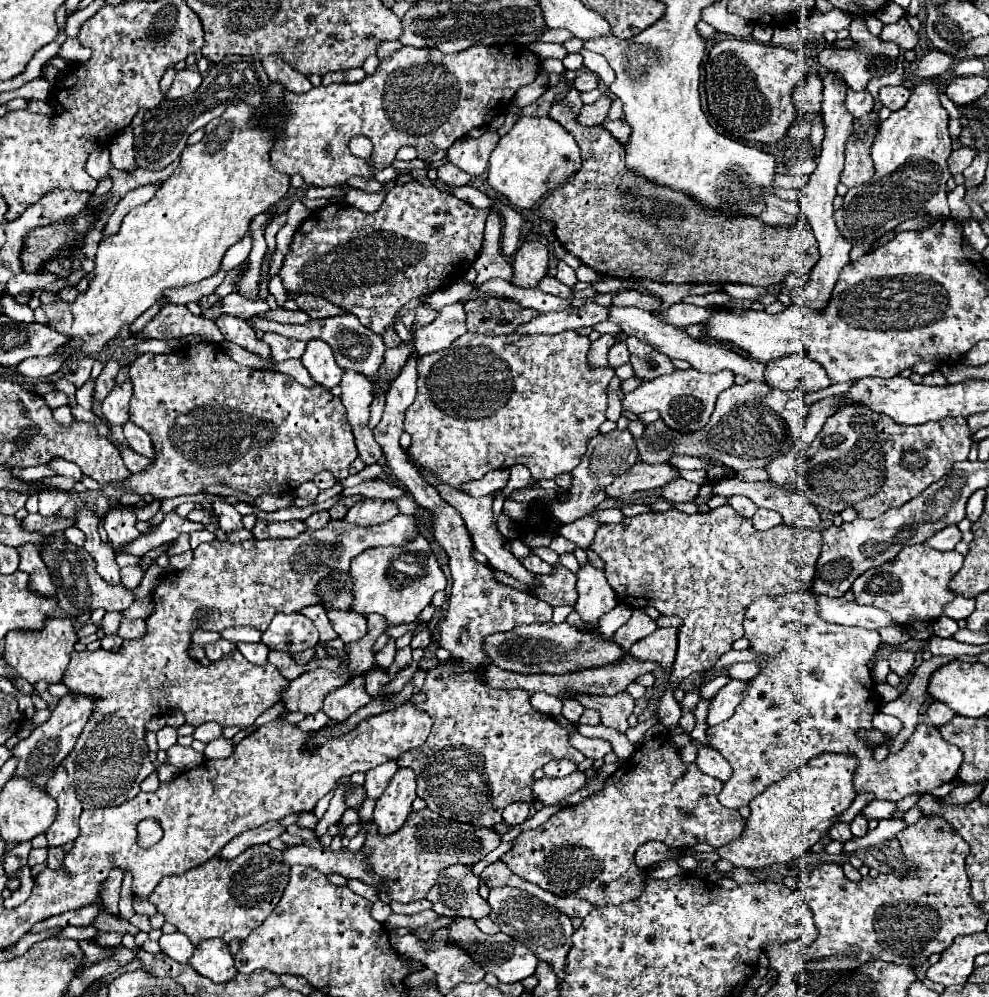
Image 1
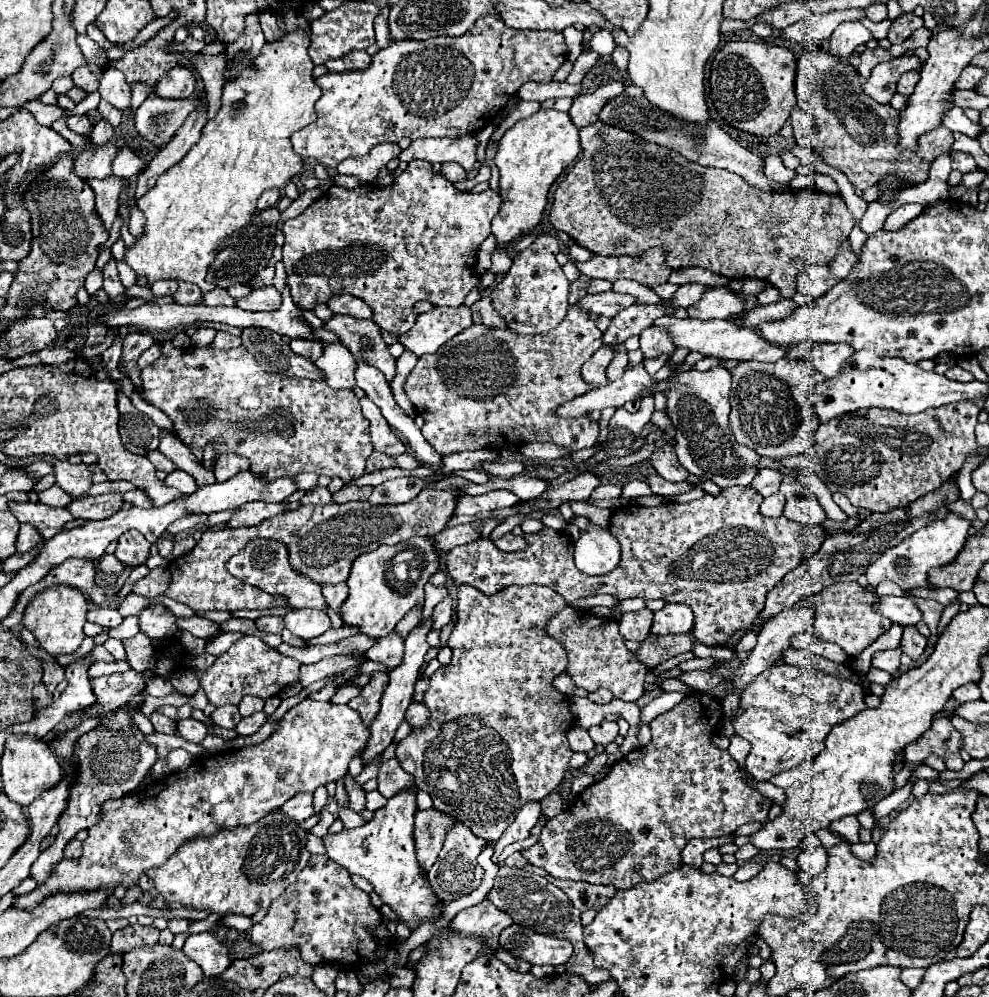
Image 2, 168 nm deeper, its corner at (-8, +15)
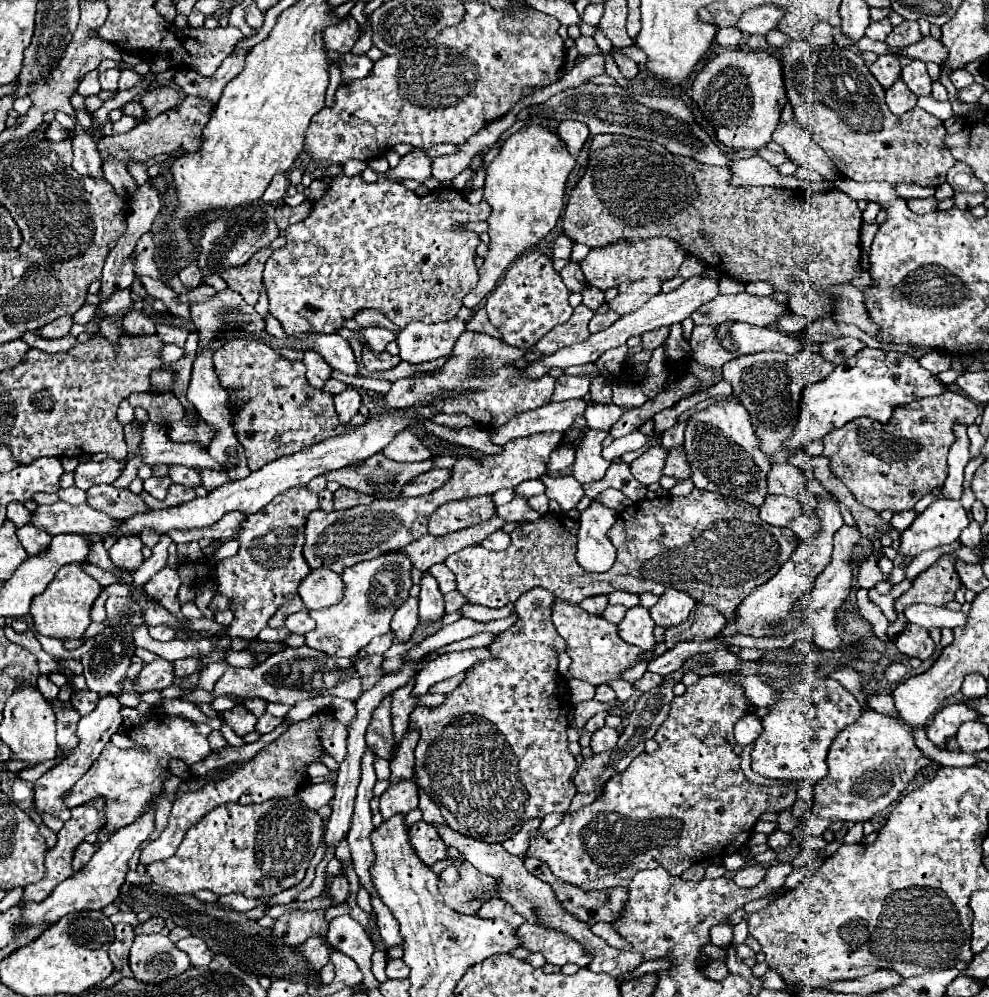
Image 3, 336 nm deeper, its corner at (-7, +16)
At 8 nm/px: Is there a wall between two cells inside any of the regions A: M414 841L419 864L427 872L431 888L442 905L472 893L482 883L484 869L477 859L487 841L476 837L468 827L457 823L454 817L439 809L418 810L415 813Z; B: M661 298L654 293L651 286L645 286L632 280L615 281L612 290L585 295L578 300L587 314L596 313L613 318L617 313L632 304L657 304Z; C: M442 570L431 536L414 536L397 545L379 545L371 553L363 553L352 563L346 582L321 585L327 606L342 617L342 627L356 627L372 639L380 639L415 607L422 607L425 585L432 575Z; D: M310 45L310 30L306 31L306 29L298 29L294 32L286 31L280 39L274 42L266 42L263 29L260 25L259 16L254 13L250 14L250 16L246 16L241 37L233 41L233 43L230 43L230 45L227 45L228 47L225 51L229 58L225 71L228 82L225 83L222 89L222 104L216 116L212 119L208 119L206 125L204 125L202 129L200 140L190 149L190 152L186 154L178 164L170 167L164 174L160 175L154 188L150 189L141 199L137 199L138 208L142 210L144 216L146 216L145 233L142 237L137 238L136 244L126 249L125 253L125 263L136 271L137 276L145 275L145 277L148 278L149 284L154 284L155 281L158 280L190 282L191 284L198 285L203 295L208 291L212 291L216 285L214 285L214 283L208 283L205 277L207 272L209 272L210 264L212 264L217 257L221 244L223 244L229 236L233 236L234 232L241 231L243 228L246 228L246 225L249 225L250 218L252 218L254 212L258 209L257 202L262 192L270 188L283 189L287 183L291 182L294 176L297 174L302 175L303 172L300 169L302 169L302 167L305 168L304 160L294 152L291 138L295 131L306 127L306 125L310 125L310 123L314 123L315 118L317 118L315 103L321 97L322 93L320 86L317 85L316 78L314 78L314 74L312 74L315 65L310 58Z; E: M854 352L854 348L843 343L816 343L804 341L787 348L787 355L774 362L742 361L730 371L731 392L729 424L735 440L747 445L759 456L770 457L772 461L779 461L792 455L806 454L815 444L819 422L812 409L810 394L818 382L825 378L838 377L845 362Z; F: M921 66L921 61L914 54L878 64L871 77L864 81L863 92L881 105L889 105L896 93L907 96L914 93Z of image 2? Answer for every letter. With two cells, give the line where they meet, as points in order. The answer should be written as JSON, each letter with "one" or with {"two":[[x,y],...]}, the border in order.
{"A":{"two":[[455,821],[445,832],[443,844],[437,854],[437,858],[426,871]]},"B":{"two":[[612,290],[631,294],[635,298],[635,303]]},"C":{"two":[[346,582],[348,591],[346,598],[339,608],[339,612]]},"D":{"two":[[267,42],[251,60],[251,64],[236,78],[228,81]]},"E":{"two":[[785,357],[806,358],[825,377]]},"F":{"two":[[918,70],[907,70],[898,79],[896,85],[897,92]]}}

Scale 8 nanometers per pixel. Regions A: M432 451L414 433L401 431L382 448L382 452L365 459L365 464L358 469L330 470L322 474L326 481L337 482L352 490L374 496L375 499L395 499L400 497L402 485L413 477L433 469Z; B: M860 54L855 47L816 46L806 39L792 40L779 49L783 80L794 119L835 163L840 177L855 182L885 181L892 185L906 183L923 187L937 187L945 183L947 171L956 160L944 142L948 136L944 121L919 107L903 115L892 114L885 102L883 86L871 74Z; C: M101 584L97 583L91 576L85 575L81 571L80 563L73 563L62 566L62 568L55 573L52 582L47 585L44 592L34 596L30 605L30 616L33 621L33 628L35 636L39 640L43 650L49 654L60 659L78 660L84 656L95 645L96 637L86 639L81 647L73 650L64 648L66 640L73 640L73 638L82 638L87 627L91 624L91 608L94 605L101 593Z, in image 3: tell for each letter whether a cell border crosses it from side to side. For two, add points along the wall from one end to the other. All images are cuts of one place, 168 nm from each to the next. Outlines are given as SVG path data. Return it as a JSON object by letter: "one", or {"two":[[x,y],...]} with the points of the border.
{"A":{"two":[[381,453],[397,461],[430,459]]},"B":"one","C":{"two":[[35,633],[37,631],[44,635],[55,637],[61,643]]}}

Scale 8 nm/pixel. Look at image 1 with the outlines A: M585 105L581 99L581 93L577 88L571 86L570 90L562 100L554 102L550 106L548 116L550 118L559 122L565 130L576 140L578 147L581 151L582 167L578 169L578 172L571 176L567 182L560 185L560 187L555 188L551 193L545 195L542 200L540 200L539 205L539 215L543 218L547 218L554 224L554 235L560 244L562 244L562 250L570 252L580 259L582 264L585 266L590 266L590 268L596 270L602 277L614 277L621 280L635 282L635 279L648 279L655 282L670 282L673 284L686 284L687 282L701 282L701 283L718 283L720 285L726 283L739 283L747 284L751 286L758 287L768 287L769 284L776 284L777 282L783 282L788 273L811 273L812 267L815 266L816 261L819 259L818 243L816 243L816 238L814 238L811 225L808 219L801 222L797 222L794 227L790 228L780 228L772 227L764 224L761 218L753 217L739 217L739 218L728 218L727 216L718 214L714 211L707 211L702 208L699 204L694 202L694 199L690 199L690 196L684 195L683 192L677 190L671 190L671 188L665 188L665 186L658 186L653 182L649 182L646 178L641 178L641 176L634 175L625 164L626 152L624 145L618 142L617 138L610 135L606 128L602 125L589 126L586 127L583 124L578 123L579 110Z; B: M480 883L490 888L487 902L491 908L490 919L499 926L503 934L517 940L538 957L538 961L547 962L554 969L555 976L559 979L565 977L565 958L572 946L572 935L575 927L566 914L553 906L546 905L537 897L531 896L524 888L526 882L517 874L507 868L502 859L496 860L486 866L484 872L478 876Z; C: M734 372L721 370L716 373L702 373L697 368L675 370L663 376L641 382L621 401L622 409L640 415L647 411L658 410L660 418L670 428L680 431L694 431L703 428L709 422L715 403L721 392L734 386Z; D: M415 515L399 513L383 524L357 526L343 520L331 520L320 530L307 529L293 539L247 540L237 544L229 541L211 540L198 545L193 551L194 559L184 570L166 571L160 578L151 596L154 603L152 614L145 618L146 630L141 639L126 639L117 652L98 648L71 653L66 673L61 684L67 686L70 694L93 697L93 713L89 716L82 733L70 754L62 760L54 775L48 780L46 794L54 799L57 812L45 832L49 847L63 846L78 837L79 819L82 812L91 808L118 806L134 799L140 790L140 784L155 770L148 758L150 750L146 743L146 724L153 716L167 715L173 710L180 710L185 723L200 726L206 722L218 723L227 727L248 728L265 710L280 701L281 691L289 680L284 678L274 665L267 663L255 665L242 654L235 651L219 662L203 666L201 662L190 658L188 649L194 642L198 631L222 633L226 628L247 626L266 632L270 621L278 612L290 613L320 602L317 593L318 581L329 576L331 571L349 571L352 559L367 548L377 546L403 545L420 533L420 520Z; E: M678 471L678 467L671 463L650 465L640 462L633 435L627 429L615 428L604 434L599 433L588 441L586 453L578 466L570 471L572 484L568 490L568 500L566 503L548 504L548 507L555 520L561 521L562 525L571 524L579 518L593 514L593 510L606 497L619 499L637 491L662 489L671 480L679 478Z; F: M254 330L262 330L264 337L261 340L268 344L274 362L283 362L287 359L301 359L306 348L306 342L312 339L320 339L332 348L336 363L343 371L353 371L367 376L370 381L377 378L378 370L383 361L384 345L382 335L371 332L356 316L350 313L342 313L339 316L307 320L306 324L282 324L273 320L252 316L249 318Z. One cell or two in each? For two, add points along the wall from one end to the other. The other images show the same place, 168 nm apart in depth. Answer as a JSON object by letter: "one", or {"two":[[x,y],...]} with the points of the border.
{"A":"one","B":{"two":[[490,889],[499,886],[516,887],[518,889]]},"C":"one","D":"one","E":{"two":[[638,461],[620,473],[603,489],[607,496]]},"F":{"two":[[264,332],[273,330],[287,337],[300,339],[305,343]]}}

